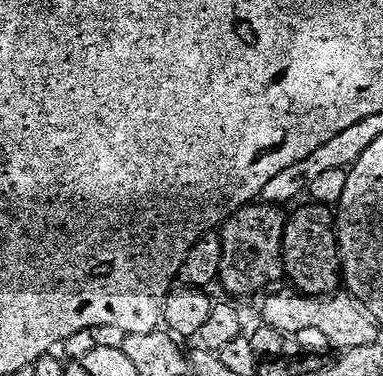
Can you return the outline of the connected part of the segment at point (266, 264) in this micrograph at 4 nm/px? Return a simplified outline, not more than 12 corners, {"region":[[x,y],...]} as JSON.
{"region":[[253,201],[218,228],[219,286],[271,288],[285,212]]}

